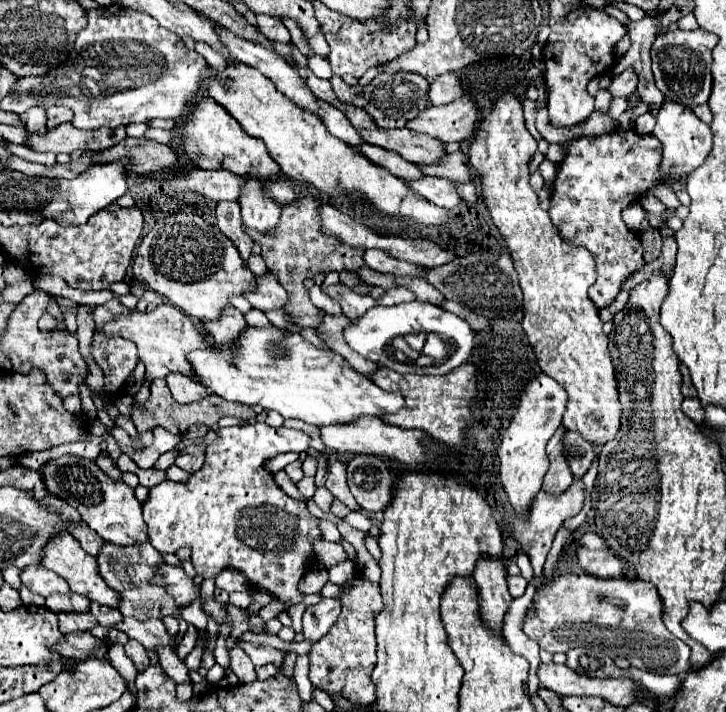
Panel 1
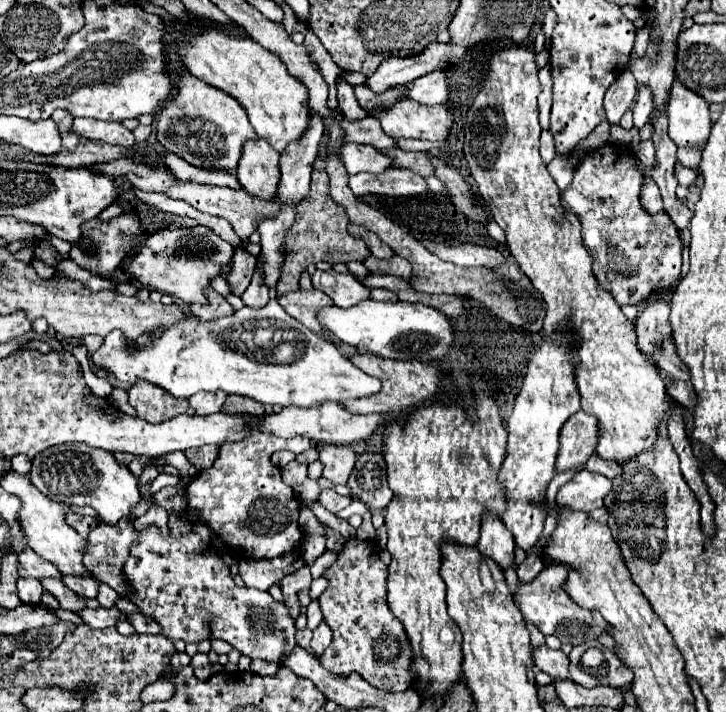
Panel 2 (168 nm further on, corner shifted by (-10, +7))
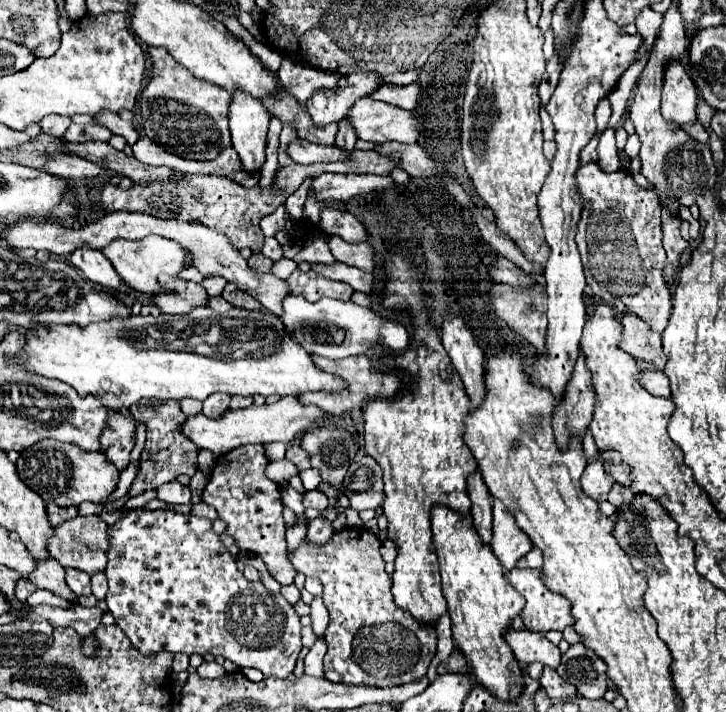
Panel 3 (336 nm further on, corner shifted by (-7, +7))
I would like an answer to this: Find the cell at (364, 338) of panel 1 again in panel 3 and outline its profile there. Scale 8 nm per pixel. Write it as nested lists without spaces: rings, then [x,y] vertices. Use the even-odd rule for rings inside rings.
[[[290,294],[284,298],[282,306],[284,306],[284,312],[280,316],[282,324],[286,326],[286,330],[292,332],[298,344],[310,354],[320,354],[324,358],[336,360],[352,354],[364,354],[376,344],[388,346],[394,352],[402,352],[408,346],[408,332],[402,324],[384,320],[374,310],[358,306],[350,300],[342,302],[334,298],[322,298],[318,302],[308,302],[304,296]],[[304,326],[308,326],[308,330],[304,330]]]

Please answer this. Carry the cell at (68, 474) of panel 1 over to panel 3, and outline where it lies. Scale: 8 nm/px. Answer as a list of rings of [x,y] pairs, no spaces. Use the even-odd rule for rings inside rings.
[[[42,440],[20,452],[16,462],[18,476],[22,482],[36,490],[46,502],[56,502],[58,506],[78,506],[80,502],[102,502],[106,500],[118,484],[118,470],[112,470],[112,464],[106,462],[100,452],[86,452],[70,442]]]

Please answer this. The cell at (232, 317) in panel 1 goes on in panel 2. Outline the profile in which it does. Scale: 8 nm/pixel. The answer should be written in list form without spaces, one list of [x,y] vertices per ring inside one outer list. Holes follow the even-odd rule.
[[[213,288],[207,290],[207,298],[209,298],[209,304],[191,304],[191,312],[197,318],[211,322],[211,320],[219,320],[219,318],[235,312],[235,308],[225,300],[225,296],[217,294]]]

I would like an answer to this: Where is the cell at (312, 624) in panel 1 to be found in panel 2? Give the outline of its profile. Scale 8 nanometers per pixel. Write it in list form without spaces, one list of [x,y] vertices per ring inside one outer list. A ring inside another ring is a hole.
[[[323,620],[323,622],[313,630],[313,638],[311,638],[311,648],[315,650],[315,656],[321,656],[329,644],[331,644],[331,628],[329,628],[327,622]]]

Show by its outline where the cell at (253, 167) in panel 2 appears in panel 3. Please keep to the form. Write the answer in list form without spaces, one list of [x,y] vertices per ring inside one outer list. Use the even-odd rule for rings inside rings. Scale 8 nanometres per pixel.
[[[232,90],[232,102],[228,110],[232,148],[236,148],[244,168],[254,172],[266,162],[266,132],[270,114],[262,102],[246,94],[244,90]]]

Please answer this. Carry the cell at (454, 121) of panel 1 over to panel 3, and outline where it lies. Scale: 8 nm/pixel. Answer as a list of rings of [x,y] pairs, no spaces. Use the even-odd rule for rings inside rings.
[[[360,98],[354,102],[346,114],[346,120],[354,128],[356,138],[370,140],[374,144],[390,140],[416,144],[420,136],[416,128],[418,120],[412,112],[388,106],[386,102],[372,102],[370,98]]]

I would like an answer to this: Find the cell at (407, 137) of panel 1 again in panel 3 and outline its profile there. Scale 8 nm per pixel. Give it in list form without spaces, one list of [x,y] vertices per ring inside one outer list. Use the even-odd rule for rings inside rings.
[[[278,82],[276,92],[272,96],[264,96],[262,98],[264,108],[268,110],[270,116],[276,116],[282,124],[292,126],[296,130],[296,136],[314,144],[324,144],[324,146],[332,146],[336,132],[338,132],[338,124],[324,124],[318,126],[310,120],[308,110],[298,104],[298,100],[284,88],[282,82]]]

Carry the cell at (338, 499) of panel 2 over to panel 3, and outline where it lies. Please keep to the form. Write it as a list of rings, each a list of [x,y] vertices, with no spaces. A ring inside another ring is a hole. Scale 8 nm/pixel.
[[[310,490],[304,494],[304,500],[302,500],[304,508],[312,508],[312,510],[318,510],[318,512],[324,512],[328,508],[328,498],[326,494],[318,492],[318,490]]]

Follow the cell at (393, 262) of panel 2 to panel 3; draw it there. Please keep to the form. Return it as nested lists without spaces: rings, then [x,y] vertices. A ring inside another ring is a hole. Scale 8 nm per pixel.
[[[328,236],[328,248],[338,262],[348,266],[356,266],[364,272],[372,272],[376,266],[374,252],[368,242],[346,242],[340,236]]]

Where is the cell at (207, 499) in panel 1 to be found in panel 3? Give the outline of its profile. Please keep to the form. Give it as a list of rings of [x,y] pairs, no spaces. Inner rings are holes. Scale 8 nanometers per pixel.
[[[240,446],[224,454],[210,474],[202,500],[212,504],[218,512],[218,518],[228,524],[226,534],[236,538],[238,548],[260,556],[272,578],[286,586],[294,582],[296,570],[286,554],[286,524],[282,518],[280,490],[278,484],[266,478],[266,464],[268,458],[262,446]]]

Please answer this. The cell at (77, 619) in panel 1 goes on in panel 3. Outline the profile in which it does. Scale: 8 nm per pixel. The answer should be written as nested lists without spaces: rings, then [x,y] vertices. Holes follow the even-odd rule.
[[[54,558],[42,560],[36,564],[36,570],[28,576],[28,580],[36,586],[36,588],[44,588],[54,592],[56,596],[66,598],[68,602],[72,602],[76,596],[72,594],[72,590],[68,590],[68,584],[64,580],[64,568],[60,566],[60,562],[56,562]]]

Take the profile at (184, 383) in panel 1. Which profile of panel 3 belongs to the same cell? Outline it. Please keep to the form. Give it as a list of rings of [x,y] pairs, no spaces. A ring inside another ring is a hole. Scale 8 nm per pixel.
[[[212,394],[204,400],[204,410],[202,414],[208,418],[220,418],[230,406],[230,396],[228,394]]]

